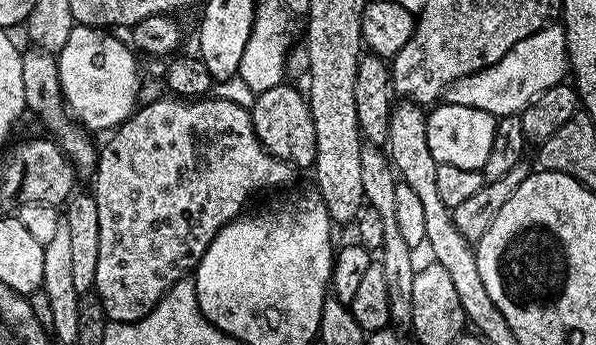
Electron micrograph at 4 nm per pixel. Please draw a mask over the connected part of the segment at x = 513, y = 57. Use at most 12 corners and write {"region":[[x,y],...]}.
{"region":[[561,25],[457,78],[445,101],[521,114],[567,77]]}

